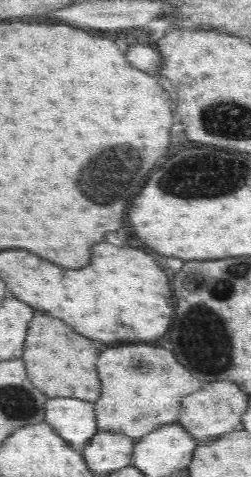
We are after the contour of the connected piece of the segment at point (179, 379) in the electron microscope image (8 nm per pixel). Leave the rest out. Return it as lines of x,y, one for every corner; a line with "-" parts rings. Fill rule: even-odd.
126,344
104,350
98,356
98,374
102,382
102,398
94,404
98,430
122,433
135,440
158,427
176,422
182,410
182,398
202,388
192,372
186,370
170,350
150,344

